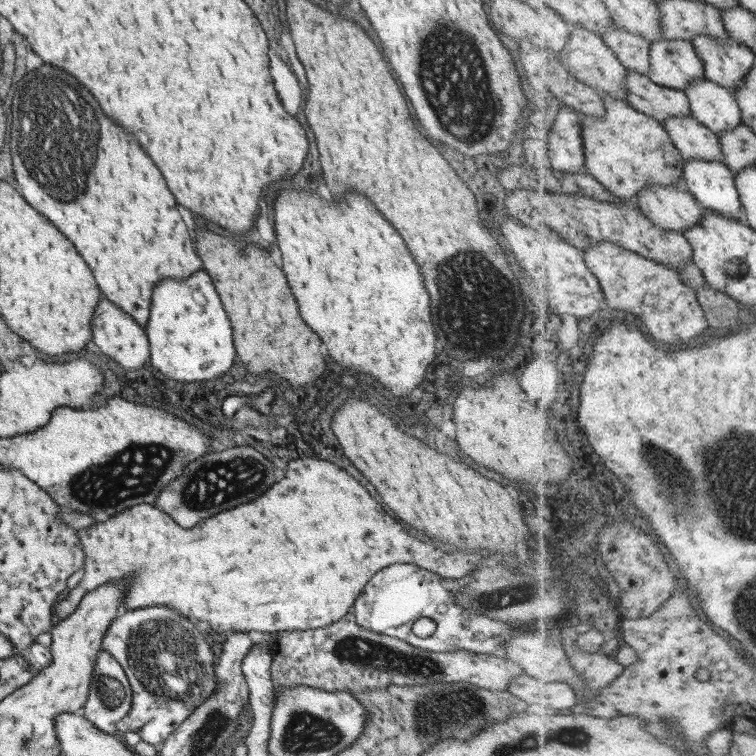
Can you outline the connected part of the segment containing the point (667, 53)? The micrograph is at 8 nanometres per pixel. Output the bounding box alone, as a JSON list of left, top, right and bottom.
[650,40,705,90]

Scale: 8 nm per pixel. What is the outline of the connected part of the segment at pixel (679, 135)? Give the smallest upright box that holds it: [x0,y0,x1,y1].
[664,115,724,161]

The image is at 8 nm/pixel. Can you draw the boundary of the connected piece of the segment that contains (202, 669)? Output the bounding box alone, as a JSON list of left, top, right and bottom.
[101,607,216,744]

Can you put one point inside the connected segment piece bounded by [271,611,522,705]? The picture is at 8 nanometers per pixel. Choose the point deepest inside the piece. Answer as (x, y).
(341, 656)

